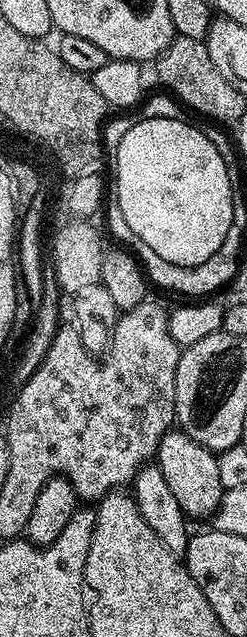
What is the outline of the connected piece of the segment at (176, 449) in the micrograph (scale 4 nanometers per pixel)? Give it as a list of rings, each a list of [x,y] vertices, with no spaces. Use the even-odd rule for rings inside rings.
[[[171,429],[163,435],[158,446],[156,465],[164,473],[168,489],[172,489],[176,501],[180,501],[180,509],[191,520],[198,519],[201,515],[209,516],[218,506],[223,493],[218,455],[192,441],[192,437],[188,437],[181,429]]]

